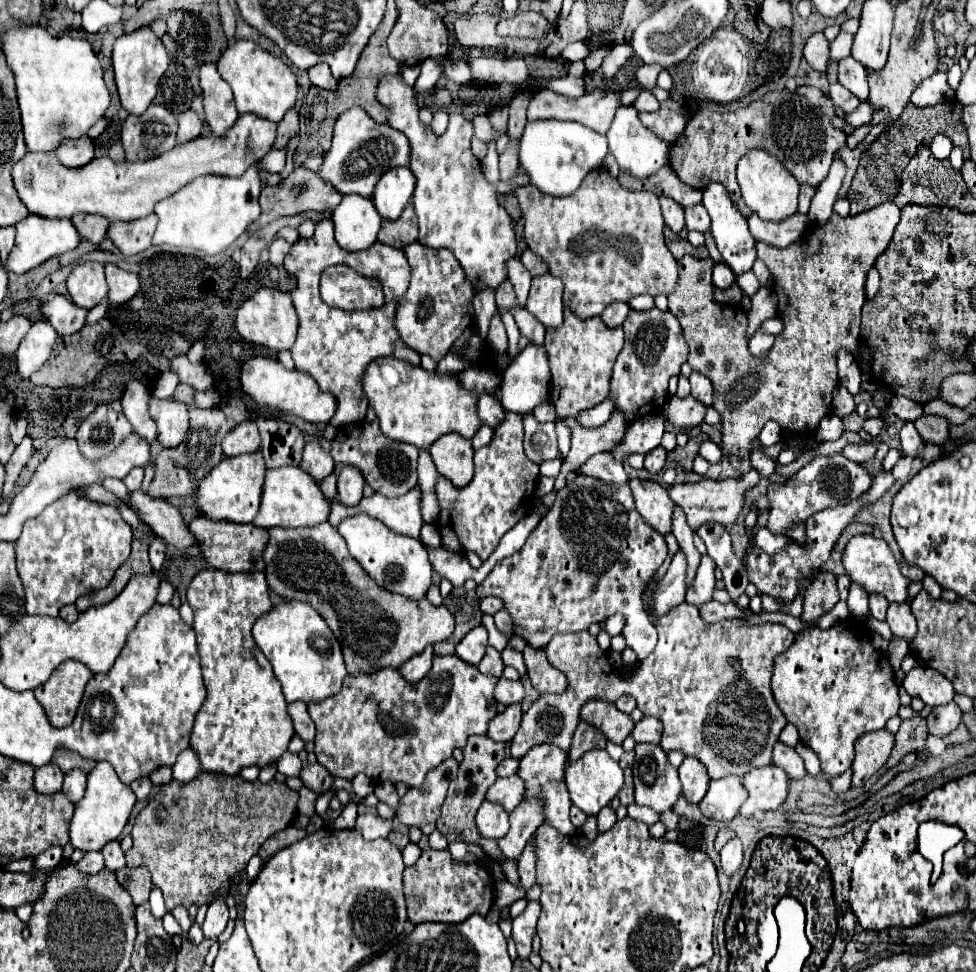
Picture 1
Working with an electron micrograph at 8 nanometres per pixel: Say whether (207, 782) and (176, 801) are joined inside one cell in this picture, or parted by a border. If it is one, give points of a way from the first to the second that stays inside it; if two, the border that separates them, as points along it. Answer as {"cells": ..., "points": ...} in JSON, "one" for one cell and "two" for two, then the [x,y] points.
{"cells":"one","points":[[189,793]]}

